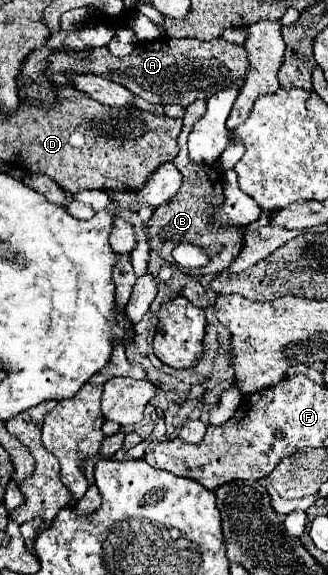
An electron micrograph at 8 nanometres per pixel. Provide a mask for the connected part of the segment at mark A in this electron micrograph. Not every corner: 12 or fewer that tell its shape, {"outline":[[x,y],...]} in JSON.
{"outline":[[161,38],[125,58],[59,52],[67,72],[97,74],[153,104],[207,100],[243,78],[245,48]]}

